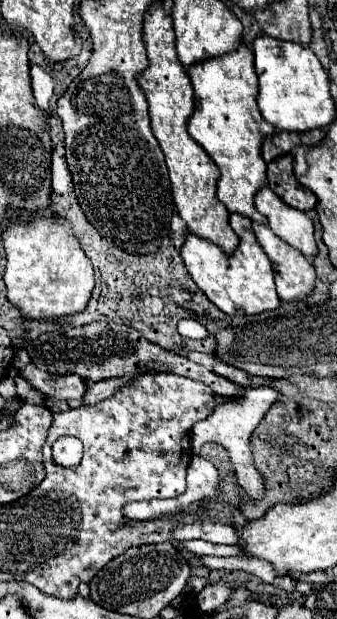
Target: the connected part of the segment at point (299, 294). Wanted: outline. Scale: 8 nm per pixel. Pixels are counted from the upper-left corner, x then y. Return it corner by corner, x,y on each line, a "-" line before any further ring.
253,224
255,236
261,248
271,258
277,282
277,294
281,300
301,300
309,296
315,288
315,268
313,264
287,242
271,232
271,228
263,224

